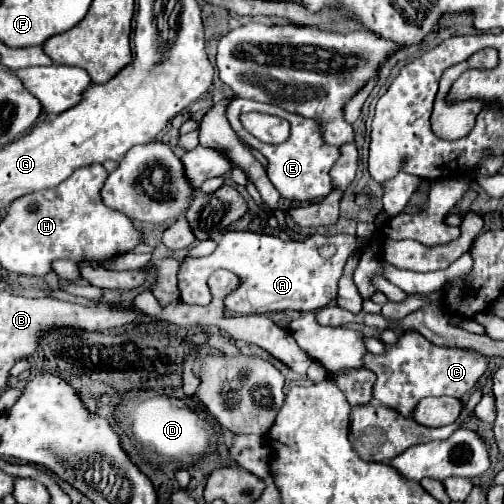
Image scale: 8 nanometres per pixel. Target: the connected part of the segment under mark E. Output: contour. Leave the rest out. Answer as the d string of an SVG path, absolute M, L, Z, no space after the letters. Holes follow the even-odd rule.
M238 97L228 107L228 121L230 121L232 129L236 131L238 136L248 143L252 149L260 151L268 159L268 169L266 169L268 179L272 181L272 185L278 189L278 193L284 199L290 199L290 201L312 201L312 199L326 197L332 191L332 183L330 183L328 171L330 171L332 163L338 157L338 149L336 147L328 147L322 141L322 133L316 127L316 121L304 119L300 115L292 115L292 113L280 109L278 105L254 103L254 101L248 101L248 99L238 99ZM246 111L260 111L260 113L268 113L268 115L276 115L276 117L286 119L290 123L290 127L292 127L288 141L280 143L280 145L268 145L268 143L262 143L262 141L254 139L254 136L243 128L240 121L240 115L246 113Z

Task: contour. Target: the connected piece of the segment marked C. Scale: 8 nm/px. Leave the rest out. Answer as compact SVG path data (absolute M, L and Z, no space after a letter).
M414 331L398 335L398 341L394 345L386 345L386 351L382 355L368 353L364 357L364 363L370 371L376 373L372 397L404 417L410 417L416 403L430 395L448 395L462 399L488 369L488 357L482 353L458 347L440 347Z

